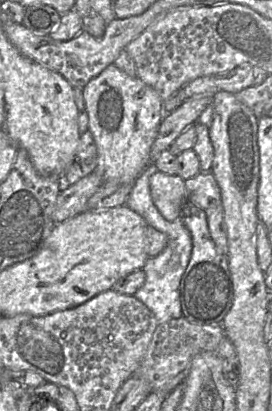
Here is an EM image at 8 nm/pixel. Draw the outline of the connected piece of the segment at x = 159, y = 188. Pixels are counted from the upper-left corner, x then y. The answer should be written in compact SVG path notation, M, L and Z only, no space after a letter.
M160 171L154 173L149 181L153 203L167 221L174 221L181 216L185 204L185 180L179 175L167 175Z

